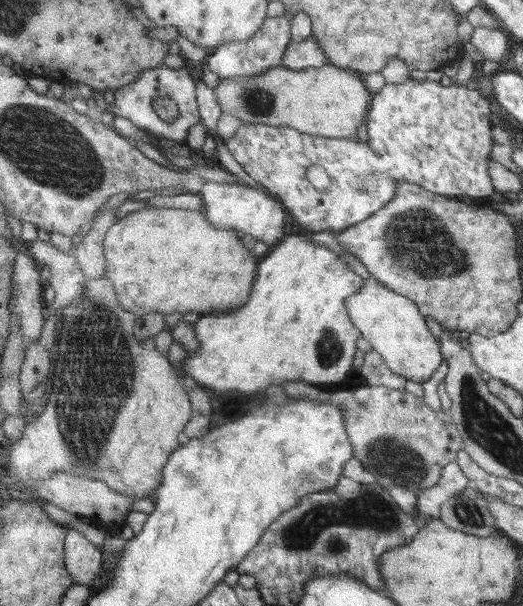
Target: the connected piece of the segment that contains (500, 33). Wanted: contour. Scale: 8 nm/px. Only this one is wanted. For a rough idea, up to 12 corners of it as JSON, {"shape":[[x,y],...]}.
{"shape":[[477,26],[469,44],[479,59],[497,62],[507,49],[506,32]]}

